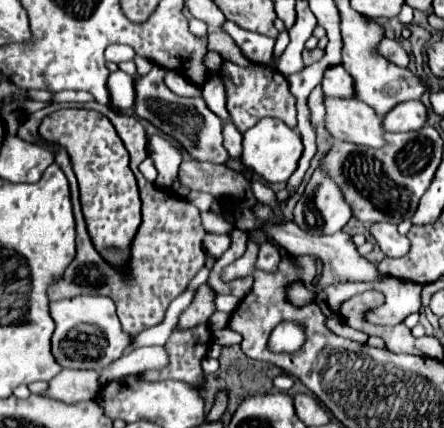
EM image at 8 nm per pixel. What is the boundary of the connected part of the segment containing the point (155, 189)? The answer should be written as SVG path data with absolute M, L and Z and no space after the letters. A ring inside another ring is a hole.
M98 102L74 104L74 106L84 106L84 108L96 110L114 124L120 140L124 142L124 146L130 154L130 168L138 180L140 200L142 200L142 224L138 228L138 236L134 238L134 252L132 252L132 260L130 260L130 268L134 268L134 272L130 272L130 284L126 284L126 280L122 280L122 276L118 276L118 272L114 272L114 268L110 268L102 258L98 258L98 252L94 250L90 236L86 232L82 212L78 212L78 206L76 206L76 210L74 210L76 234L78 234L76 236L76 256L70 262L70 266L66 268L66 272L48 286L48 300L50 302L64 300L64 298L72 298L72 296L78 296L84 292L110 296L118 308L118 318L122 320L122 330L130 336L136 336L142 330L156 326L164 320L164 314L166 314L170 302L188 288L188 282L204 266L206 250L202 248L202 238L204 238L206 230L202 228L200 212L196 210L194 204L190 204L186 198L180 198L170 188L160 188L160 186L148 182L142 176L142 172L138 170L140 162L148 156L146 154L148 140L146 140L146 132L142 128L142 124L134 116L112 110L110 106L102 106Z

